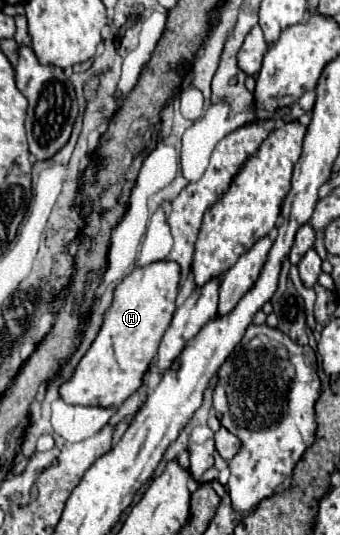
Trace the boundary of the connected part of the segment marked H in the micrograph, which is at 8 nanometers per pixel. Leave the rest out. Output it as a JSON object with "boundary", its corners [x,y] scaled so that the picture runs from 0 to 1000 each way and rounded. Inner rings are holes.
{"boundary":[[[459,488],[429,499],[400,499],[376,518],[365,518],[353,533],[341,533],[329,570],[306,585],[300,611],[282,634],[271,637],[265,652],[224,682],[212,705],[176,720],[176,746],[188,746],[188,753],[347,764],[394,731],[406,731],[406,723],[418,720],[418,701],[453,675],[471,634],[506,600],[512,574],[518,574],[518,551],[524,551],[524,521],[529,521],[529,499],[518,492]]]}

